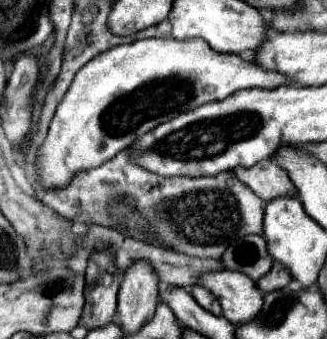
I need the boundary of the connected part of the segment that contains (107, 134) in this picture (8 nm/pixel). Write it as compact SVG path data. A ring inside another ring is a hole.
M140 39L128 45L112 47L110 51L94 57L78 75L74 77L68 93L60 101L52 121L48 135L44 143L38 149L36 157L36 169L40 177L40 185L48 191L64 189L72 177L80 171L94 169L100 163L106 163L116 153L124 151L134 143L134 139L154 127L158 127L164 121L170 121L178 117L184 111L190 111L194 107L200 107L208 101L226 99L228 95L240 91L240 89L274 89L280 85L288 85L288 79L276 71L264 71L252 61L246 61L238 55L218 53L210 49L210 45L204 39Z

